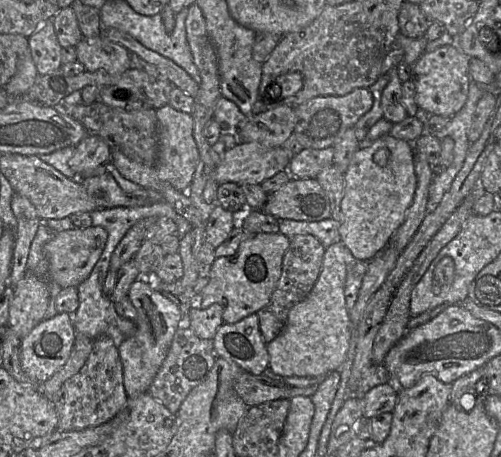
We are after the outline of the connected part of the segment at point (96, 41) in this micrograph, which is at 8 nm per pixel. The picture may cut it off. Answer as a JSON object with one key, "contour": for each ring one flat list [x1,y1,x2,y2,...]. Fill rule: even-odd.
{"contour":[[100,35,83,37,76,46,77,61,87,71,105,70,120,75,130,68,130,52,121,44]]}

